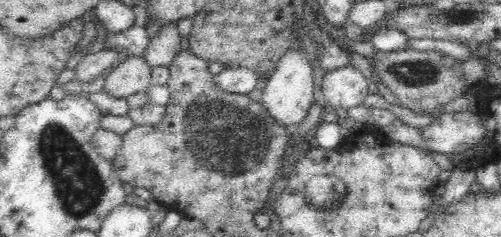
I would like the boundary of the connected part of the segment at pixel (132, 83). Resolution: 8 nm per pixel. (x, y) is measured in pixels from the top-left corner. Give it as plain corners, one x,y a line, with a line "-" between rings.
126,57
105,78
102,92
116,98
126,98
130,94
145,91
152,83
151,70
144,57

